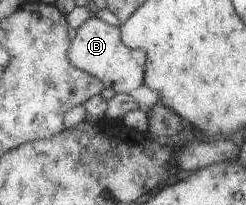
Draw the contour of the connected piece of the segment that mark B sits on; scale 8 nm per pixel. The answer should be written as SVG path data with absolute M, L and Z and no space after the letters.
M92 16L78 28L77 36L68 50L69 60L81 70L92 74L113 88L116 93L128 93L142 84L145 74L146 52L127 48L121 41L121 29Z

